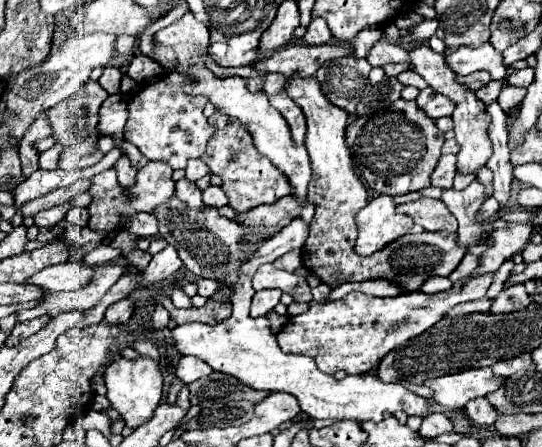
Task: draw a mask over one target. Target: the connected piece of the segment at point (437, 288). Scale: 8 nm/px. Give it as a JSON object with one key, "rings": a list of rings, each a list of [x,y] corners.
{"rings":[[[435,276],[435,278],[429,278],[429,280],[421,286],[421,290],[427,292],[427,294],[437,294],[437,292],[449,290],[451,286],[453,286],[453,284],[451,284],[449,278],[439,278],[439,276]]]}

